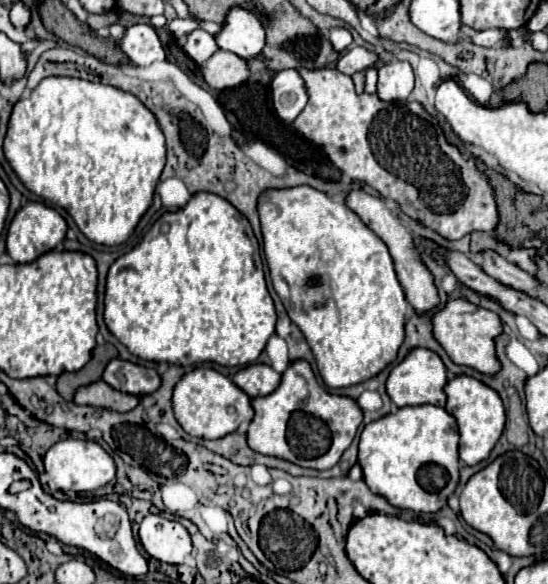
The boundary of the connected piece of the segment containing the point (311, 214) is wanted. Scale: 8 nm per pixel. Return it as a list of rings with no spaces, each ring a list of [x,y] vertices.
[[[307,185],[269,189],[259,197],[259,217],[271,283],[287,315],[305,335],[323,383],[331,389],[341,389],[379,375],[397,359],[397,351],[405,339],[405,321],[411,317],[411,307],[403,297],[403,289],[399,289],[399,281],[395,281],[387,245],[343,201]]]

